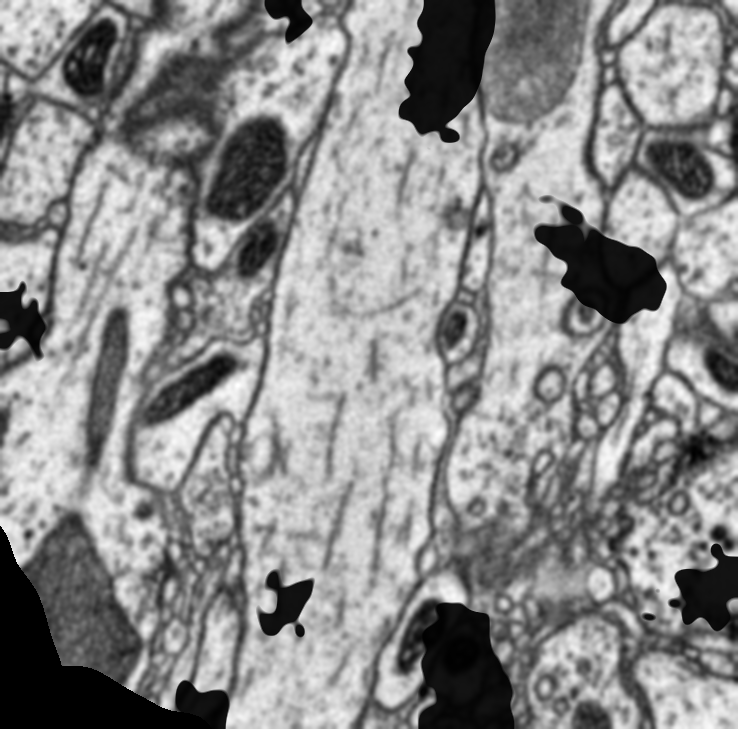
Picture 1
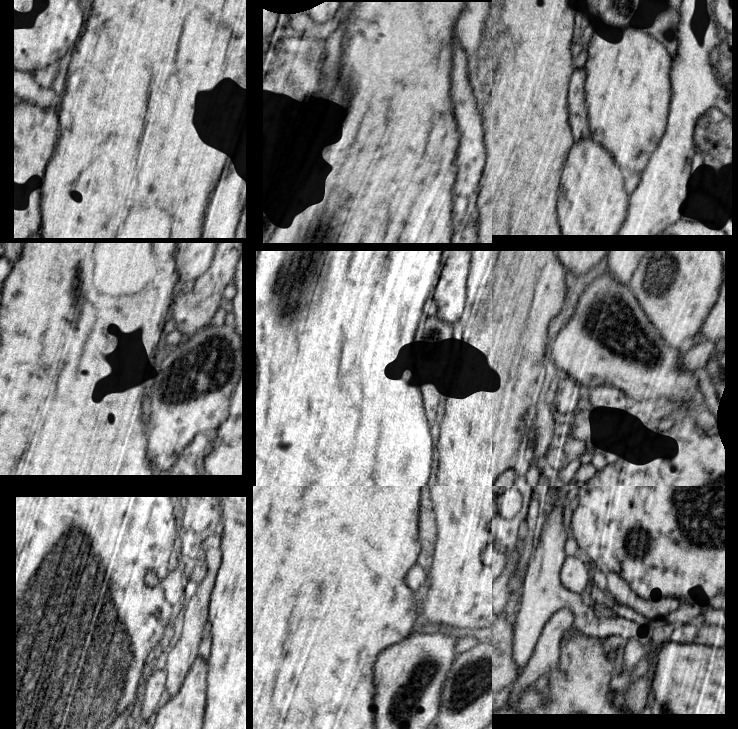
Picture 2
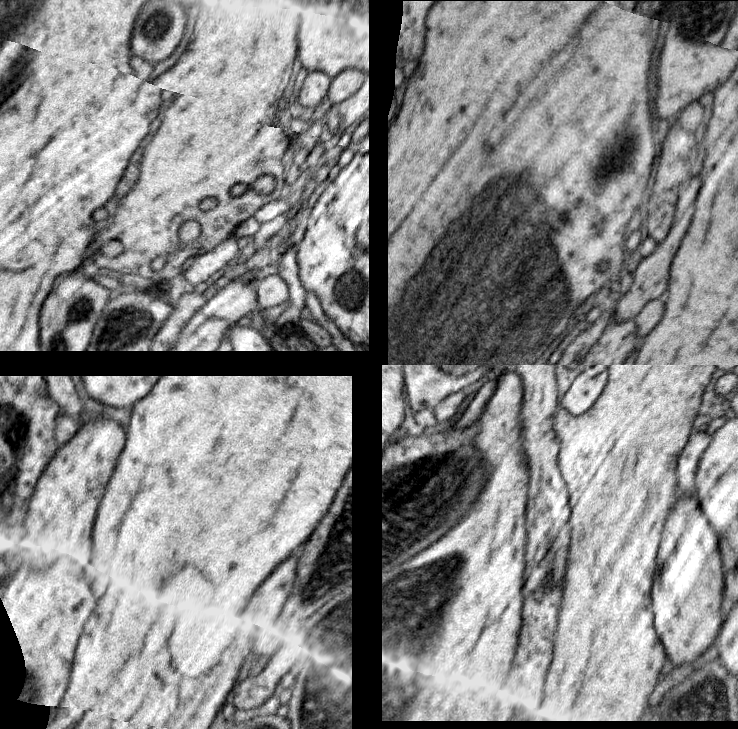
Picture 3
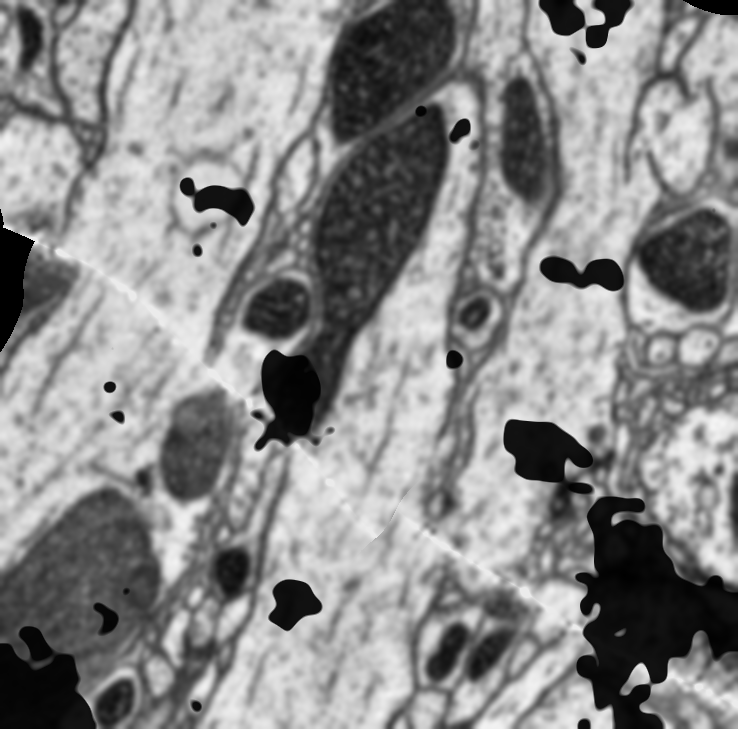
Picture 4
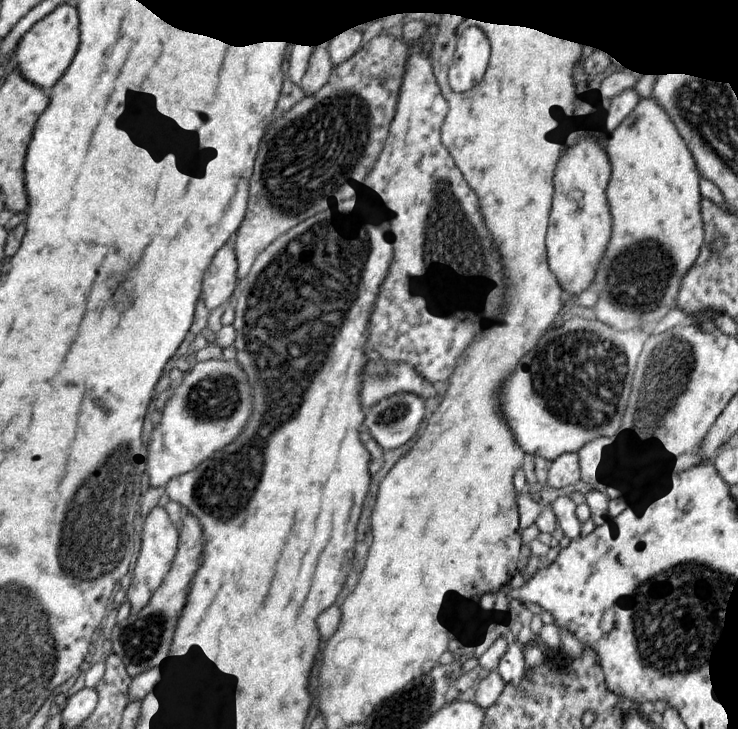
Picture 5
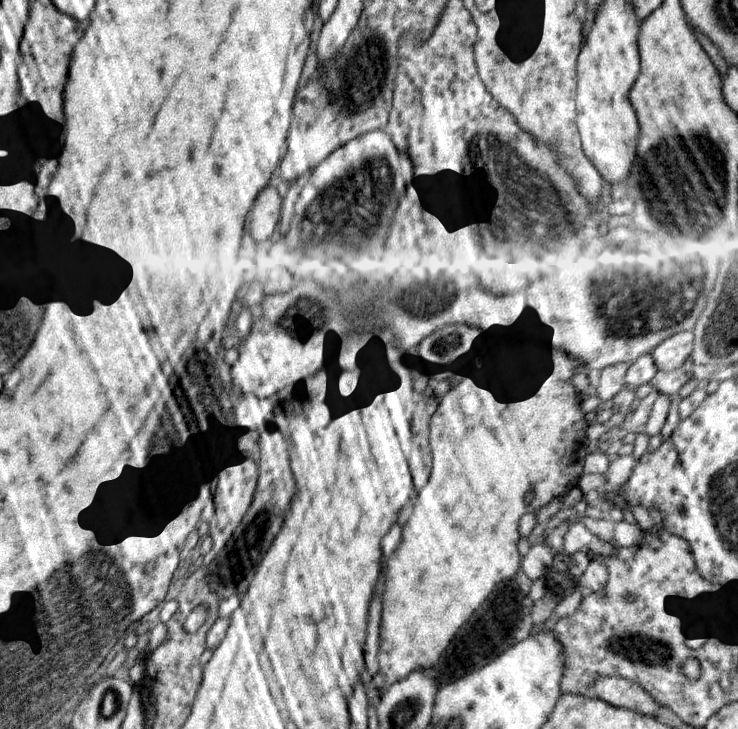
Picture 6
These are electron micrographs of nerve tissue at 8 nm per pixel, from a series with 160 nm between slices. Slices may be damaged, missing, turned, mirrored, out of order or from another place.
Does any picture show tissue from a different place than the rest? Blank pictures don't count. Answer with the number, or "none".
none

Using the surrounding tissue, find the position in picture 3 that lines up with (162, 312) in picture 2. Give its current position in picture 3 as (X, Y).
(217, 693)

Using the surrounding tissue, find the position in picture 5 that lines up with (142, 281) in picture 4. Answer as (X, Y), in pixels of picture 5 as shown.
(65, 375)

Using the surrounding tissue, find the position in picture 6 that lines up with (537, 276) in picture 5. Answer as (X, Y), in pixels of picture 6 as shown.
(579, 190)

